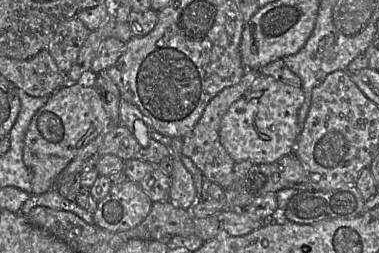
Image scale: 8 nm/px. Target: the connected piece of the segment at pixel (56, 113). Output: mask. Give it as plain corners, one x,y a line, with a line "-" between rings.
87,79
63,85
50,95
46,104
33,116
24,138
23,162
30,173
32,194
56,189
57,178
66,166
90,141
100,138
112,125
97,89

